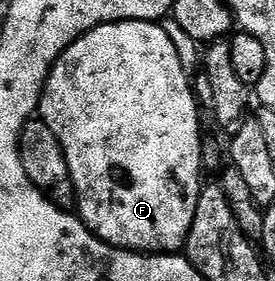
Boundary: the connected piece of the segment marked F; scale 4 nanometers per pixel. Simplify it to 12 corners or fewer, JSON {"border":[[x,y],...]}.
{"border":[[154,22],[70,44],[39,121],[78,217],[183,251],[201,107]]}

